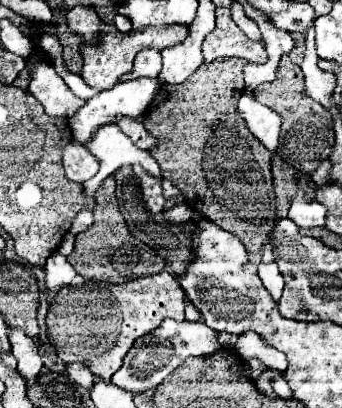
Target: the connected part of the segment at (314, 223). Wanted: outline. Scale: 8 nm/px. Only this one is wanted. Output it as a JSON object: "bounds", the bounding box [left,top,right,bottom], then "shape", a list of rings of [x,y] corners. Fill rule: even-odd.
{"bounds":[288,177,326,227],"shape":[[[306,177],[300,179],[300,191],[292,199],[292,207],[288,211],[288,217],[298,227],[318,227],[318,225],[324,225],[326,207],[322,203],[318,203],[318,201],[306,201],[304,189],[306,189]]]}

